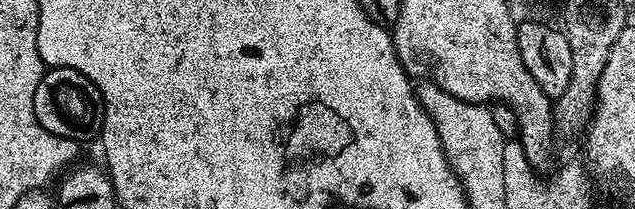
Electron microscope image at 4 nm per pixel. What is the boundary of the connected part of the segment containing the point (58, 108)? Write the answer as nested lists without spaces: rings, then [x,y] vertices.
[[[68,67],[47,68],[37,78],[33,89],[34,117],[38,120],[35,121],[37,128],[79,143],[90,141],[93,137],[95,140],[101,134],[106,108],[100,91],[92,83],[92,79],[80,75],[80,71],[72,71]]]

